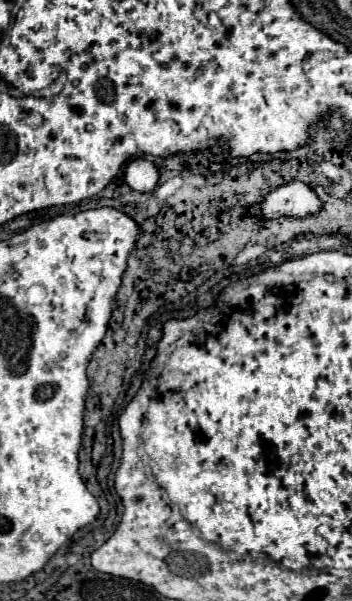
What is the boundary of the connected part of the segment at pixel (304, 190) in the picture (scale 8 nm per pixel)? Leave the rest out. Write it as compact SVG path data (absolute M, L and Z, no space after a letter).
M292 182L276 188L268 194L266 202L260 206L252 206L250 214L262 214L264 218L278 218L278 216L308 216L316 214L322 208L322 202L314 194L308 184Z

